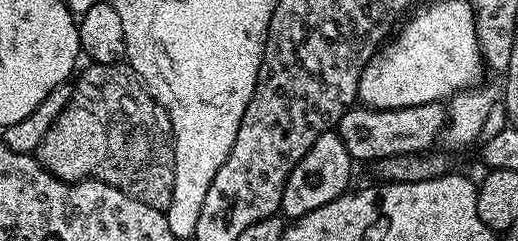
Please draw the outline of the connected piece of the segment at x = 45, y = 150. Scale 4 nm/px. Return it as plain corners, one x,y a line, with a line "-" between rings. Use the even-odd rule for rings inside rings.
89,64
86,67
76,75
77,82
75,78
67,108
63,108
55,124
47,128
47,136
43,136
35,151
37,161
65,182
100,180
151,208
165,211
171,204
171,192
175,192
173,125
169,114
150,96
145,83
127,64

